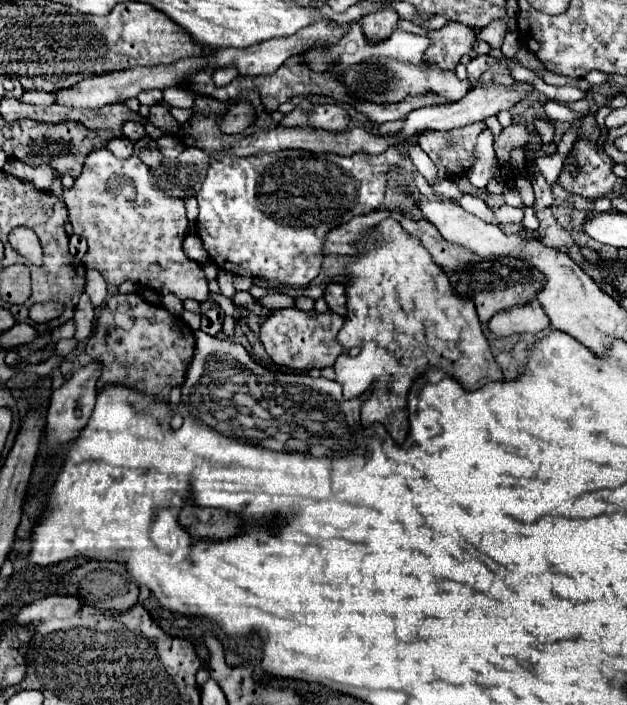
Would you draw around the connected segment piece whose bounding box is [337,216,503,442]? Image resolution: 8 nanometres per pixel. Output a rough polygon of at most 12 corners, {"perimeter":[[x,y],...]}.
{"perimeter":[[395,218],[361,240],[343,348],[373,362],[361,424],[395,442],[437,366],[501,380],[475,304]]}

